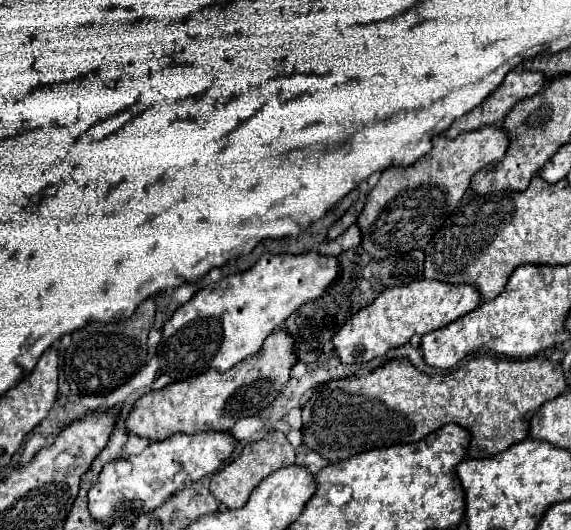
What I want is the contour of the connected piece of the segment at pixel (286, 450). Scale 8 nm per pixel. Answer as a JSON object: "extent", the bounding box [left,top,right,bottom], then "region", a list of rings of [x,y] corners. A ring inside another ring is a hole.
{"extent":[210,432,296,508],"region":[[[270,432],[266,438],[254,442],[254,444],[248,444],[242,454],[230,462],[226,468],[222,468],[220,472],[216,472],[210,480],[210,490],[212,494],[226,506],[226,508],[242,508],[252,490],[272,472],[280,470],[280,468],[286,468],[286,466],[292,466],[294,464],[294,458],[296,458],[296,450],[292,448],[292,444],[286,440],[286,434],[284,432]]]}

